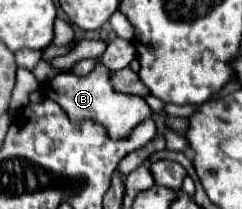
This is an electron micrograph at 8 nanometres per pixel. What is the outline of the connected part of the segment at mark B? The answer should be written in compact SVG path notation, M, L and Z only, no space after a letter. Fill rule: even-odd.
M97 63L95 69L85 77L79 77L73 73L59 73L51 81L43 83L41 91L45 97L55 99L55 103L59 103L63 107L63 111L67 113L71 123L95 121L101 127L105 127L107 135L113 140L128 137L139 123L143 123L145 119L149 119L153 115L151 107L147 105L147 101L143 97L119 95L111 87L111 71L107 71L107 67L103 67L103 63Z

